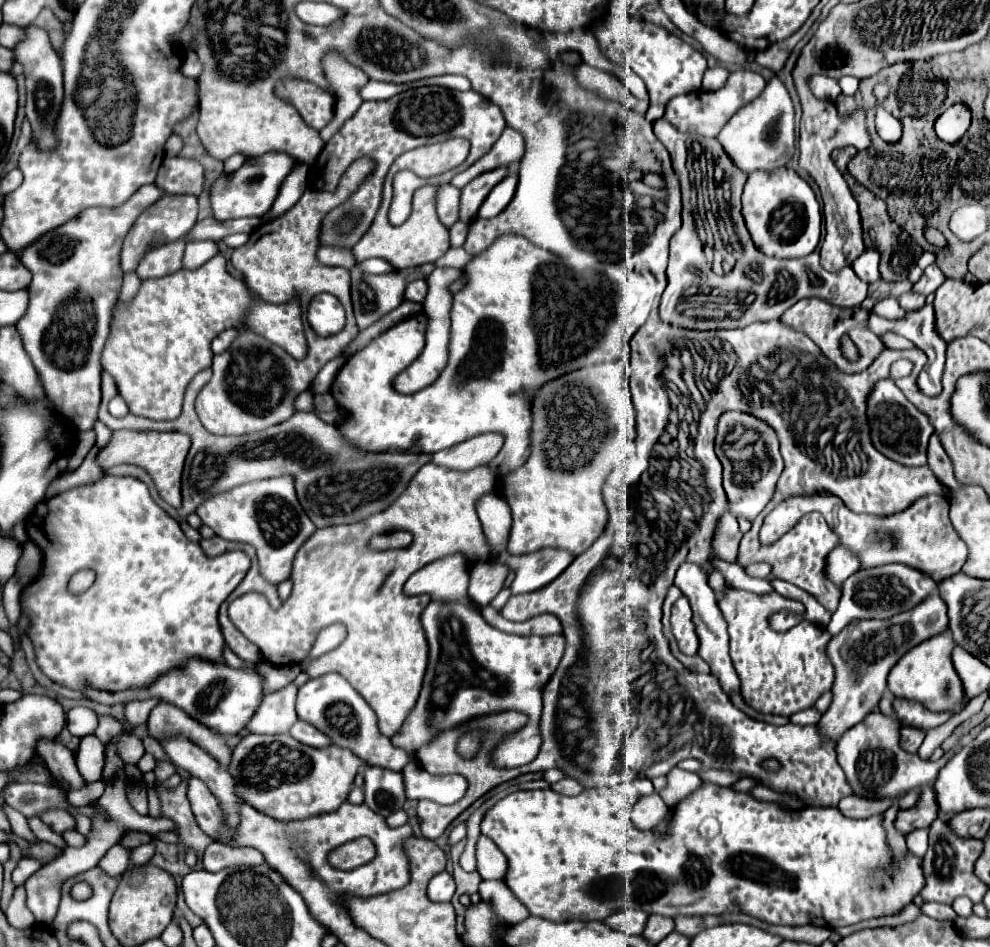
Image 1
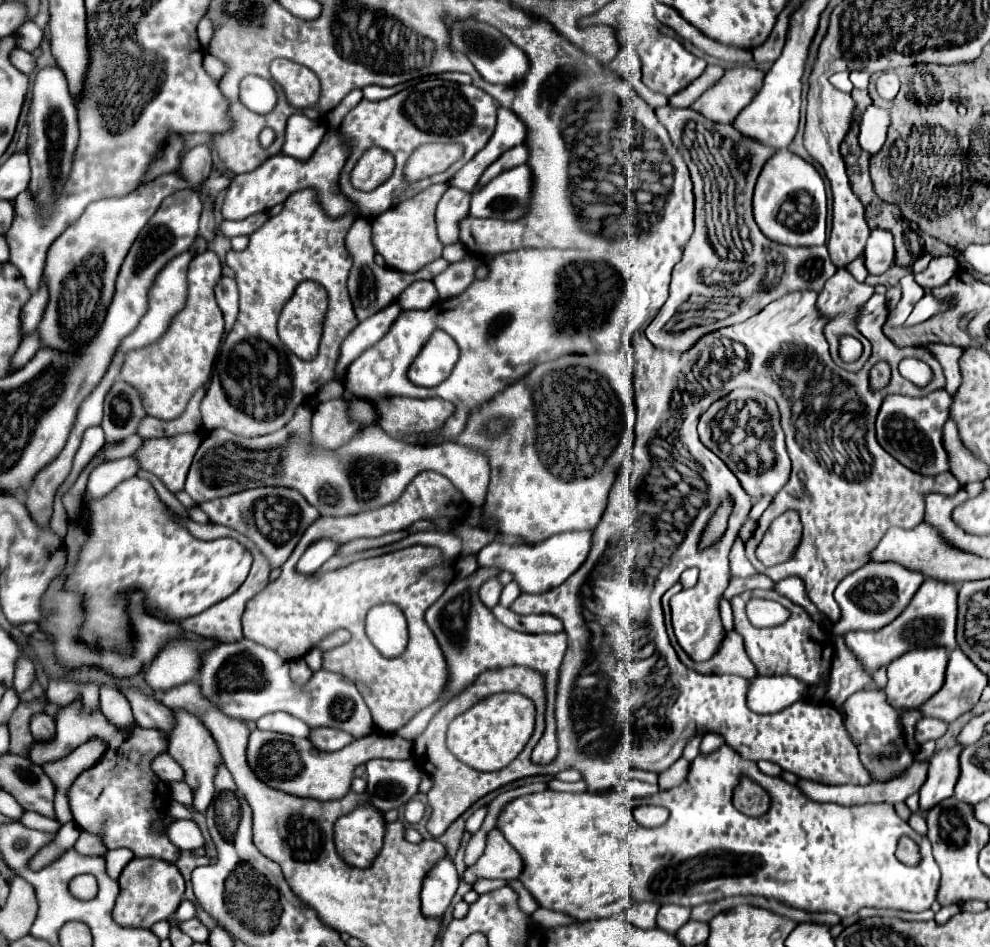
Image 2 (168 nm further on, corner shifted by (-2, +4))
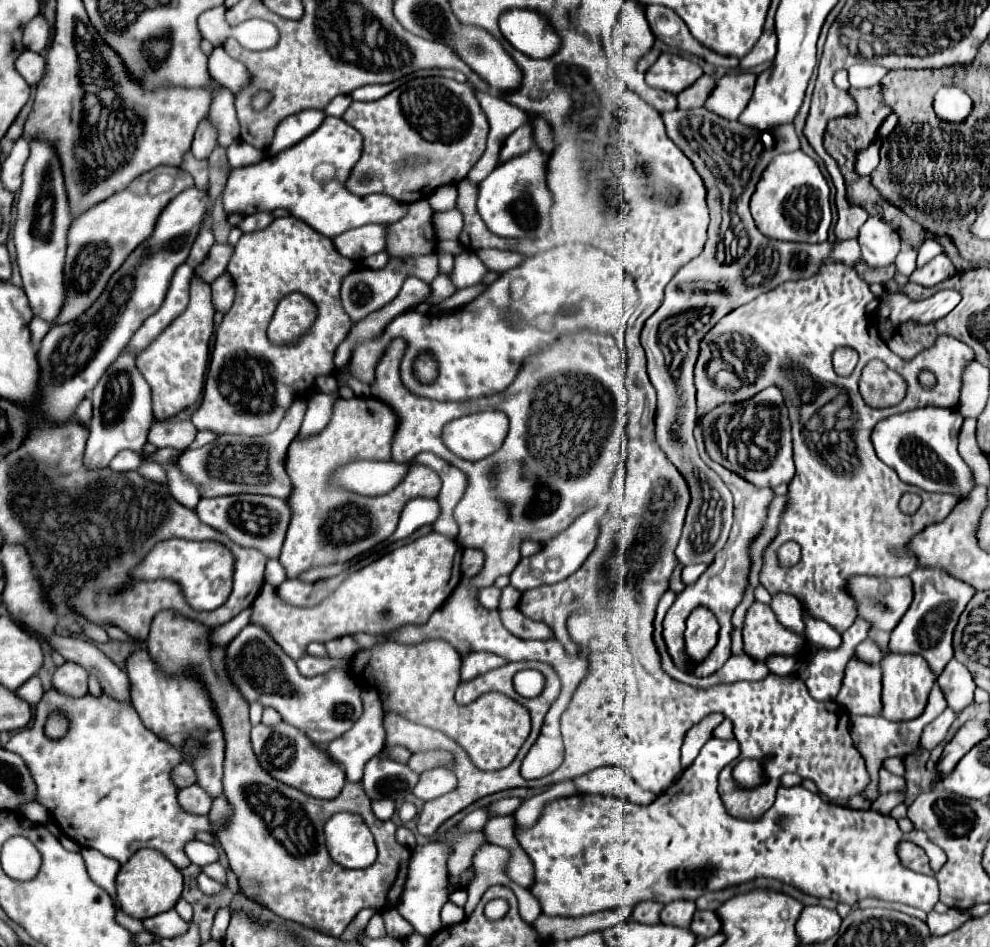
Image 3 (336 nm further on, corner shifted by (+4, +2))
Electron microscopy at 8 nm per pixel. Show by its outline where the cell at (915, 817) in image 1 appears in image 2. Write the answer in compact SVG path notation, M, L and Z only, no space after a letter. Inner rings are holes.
M962 744L948 746L944 750L934 752L928 766L928 780L920 790L920 810L926 812L934 804L940 804L954 792L954 784L958 782L958 758L964 750Z

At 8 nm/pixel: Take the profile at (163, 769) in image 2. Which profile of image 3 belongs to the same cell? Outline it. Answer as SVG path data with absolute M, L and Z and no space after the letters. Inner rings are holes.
M186 762L178 764L178 766L170 772L170 778L172 778L172 782L176 784L176 788L186 788L186 786L192 786L192 784L196 782L196 774L192 772L190 764L186 764Z

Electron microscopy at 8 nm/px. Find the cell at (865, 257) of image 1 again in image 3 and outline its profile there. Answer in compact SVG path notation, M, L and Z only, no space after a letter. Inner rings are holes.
M872 216L866 220L858 236L862 248L862 260L870 268L882 268L896 260L900 252L900 236L884 220Z

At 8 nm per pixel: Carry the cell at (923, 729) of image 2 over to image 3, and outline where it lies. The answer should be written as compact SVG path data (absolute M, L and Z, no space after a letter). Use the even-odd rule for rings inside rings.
M946 708L934 722L930 722L930 724L924 728L920 746L926 748L926 750L932 750L934 746L938 746L938 744L944 740L944 736L946 736L950 724L954 722L954 718L956 718L956 714Z

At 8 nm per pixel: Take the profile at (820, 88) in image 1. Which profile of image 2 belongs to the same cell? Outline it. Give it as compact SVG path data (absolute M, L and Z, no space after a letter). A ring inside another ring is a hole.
M840 72L840 74L834 74L832 78L830 78L830 82L838 88L838 90L842 90L842 92L850 92L854 86L852 86L852 82L848 80L848 72Z

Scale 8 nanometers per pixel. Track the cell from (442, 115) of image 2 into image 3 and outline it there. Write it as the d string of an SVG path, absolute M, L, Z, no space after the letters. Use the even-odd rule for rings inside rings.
M442 76L412 78L376 102L352 102L350 108L344 112L342 120L354 126L364 138L362 156L352 168L346 180L346 188L358 196L386 194L402 204L410 204L422 198L420 192L424 188L426 188L424 196L430 196L436 188L444 184L458 184L460 180L464 180L468 170L482 156L488 136L488 120L480 108L480 102L472 86L468 82L460 84L456 80Z

